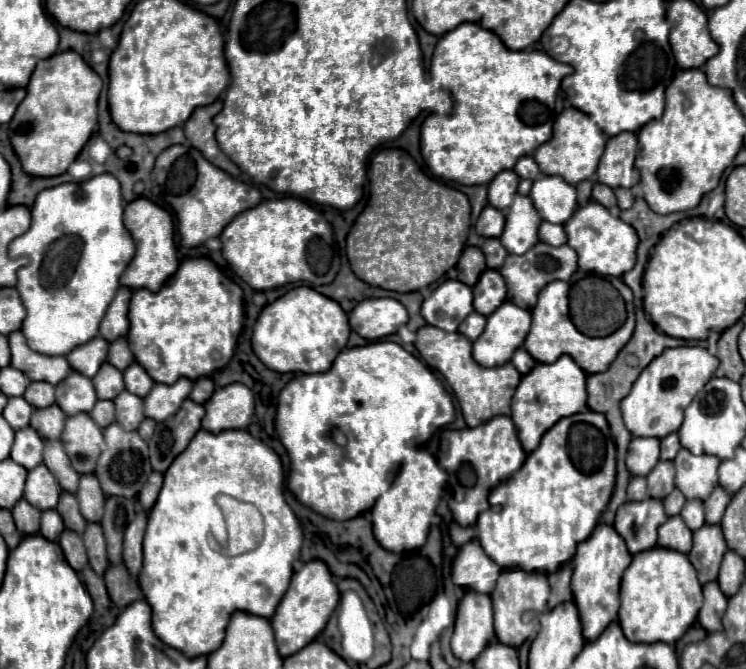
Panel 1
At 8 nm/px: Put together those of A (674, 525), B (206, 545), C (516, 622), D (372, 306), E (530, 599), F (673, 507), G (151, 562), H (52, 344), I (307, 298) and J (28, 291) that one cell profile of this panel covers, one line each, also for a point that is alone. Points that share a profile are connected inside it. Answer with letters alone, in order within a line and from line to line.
A
B G
C E
D
F
H J
I

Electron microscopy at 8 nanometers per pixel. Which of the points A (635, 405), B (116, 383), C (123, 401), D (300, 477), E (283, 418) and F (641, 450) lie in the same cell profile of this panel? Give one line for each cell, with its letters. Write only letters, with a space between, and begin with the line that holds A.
A
B
C
D E
F

